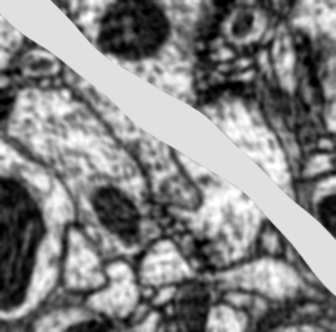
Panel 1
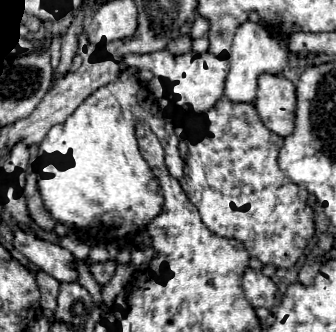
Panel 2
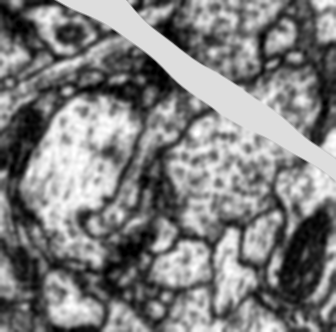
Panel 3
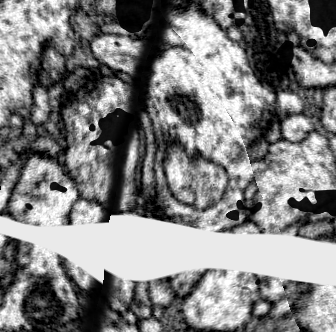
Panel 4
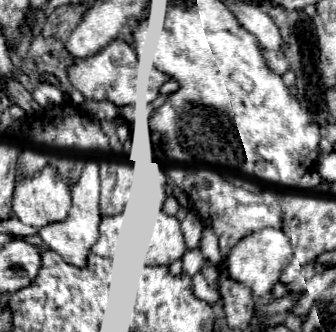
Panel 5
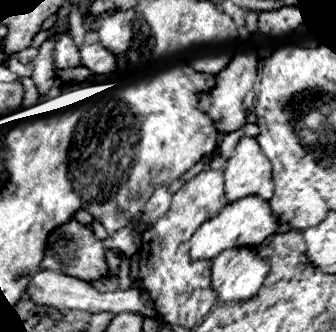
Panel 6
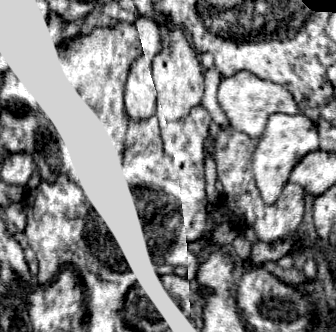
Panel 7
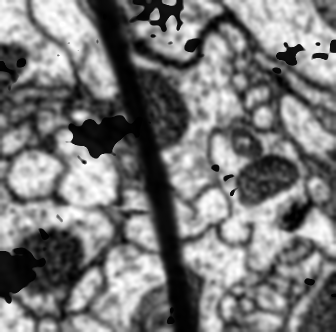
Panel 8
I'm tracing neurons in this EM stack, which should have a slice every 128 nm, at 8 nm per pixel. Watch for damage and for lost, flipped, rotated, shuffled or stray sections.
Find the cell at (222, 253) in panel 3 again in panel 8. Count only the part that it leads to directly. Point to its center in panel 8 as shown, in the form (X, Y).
(90, 185)

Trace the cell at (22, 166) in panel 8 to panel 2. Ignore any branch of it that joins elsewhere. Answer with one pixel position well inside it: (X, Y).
(276, 96)

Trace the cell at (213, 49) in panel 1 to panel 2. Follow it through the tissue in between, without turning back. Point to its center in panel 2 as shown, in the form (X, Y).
(102, 272)

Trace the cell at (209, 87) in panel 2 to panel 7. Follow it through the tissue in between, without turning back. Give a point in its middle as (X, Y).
(247, 97)

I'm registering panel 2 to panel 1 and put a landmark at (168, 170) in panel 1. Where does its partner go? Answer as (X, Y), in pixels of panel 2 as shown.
(162, 177)

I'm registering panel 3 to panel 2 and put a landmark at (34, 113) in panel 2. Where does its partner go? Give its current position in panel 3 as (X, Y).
(0, 217)

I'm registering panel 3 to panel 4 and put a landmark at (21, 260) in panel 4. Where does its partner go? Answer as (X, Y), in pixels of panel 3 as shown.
(329, 236)

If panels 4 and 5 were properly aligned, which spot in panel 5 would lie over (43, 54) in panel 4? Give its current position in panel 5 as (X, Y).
(0, 86)

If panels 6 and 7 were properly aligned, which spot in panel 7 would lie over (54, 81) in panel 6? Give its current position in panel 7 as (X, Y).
(8, 213)

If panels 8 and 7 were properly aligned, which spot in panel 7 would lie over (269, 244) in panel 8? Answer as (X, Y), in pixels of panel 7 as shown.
(125, 52)

